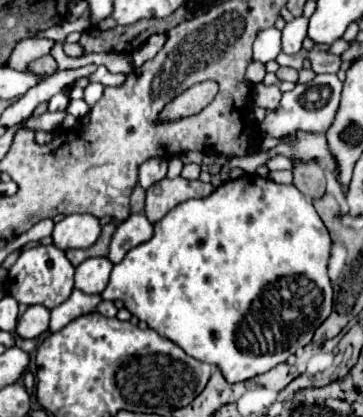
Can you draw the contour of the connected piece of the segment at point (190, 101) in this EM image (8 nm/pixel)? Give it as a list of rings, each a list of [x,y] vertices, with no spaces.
[[[202,81],[190,87],[182,95],[178,95],[170,105],[166,105],[162,119],[180,119],[202,111],[216,97],[216,91],[218,91],[216,81]]]

